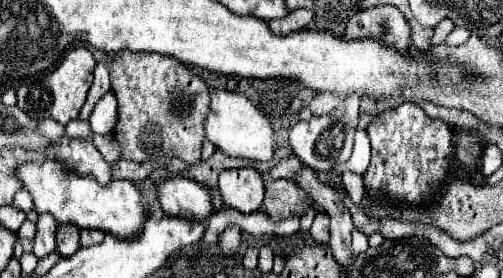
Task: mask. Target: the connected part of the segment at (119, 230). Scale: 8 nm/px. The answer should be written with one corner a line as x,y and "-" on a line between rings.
59,161
23,163
19,177
33,195
37,213
51,213
57,223
75,223
81,229
99,229
115,235
119,241
137,239
147,221
147,201
131,181
113,181
99,185
91,175
67,173

